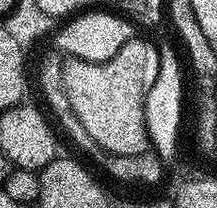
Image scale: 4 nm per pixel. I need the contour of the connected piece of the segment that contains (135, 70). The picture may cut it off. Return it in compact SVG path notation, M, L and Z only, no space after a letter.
M134 38L107 61L66 59L62 63L63 86L75 110L75 118L83 122L83 130L99 146L117 156L142 156L150 151L148 132L144 126L144 102L159 71L158 45Z

